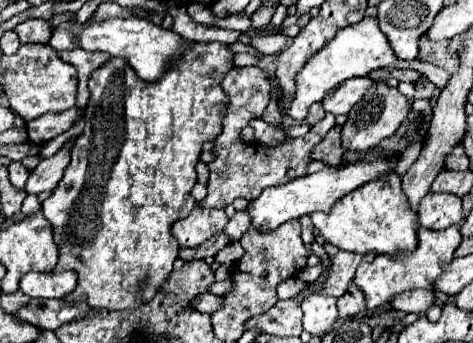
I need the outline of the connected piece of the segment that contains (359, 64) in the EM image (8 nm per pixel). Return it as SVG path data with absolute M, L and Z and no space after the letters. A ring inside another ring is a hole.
M363 18L359 24L353 24L349 28L339 30L337 36L321 52L317 52L317 56L313 56L309 60L309 64L305 64L301 74L297 74L297 94L295 94L287 114L291 118L295 118L295 120L303 120L313 102L323 100L331 90L335 90L345 80L355 78L355 76L365 76L369 70L385 68L385 66L417 70L420 74L426 74L426 78L429 78L433 84L437 84L439 90L443 90L447 86L447 82L449 82L449 74L445 70L437 68L431 62L420 62L418 60L406 62L401 60L393 52L391 44L389 44L389 38L381 32L379 20L377 18Z

